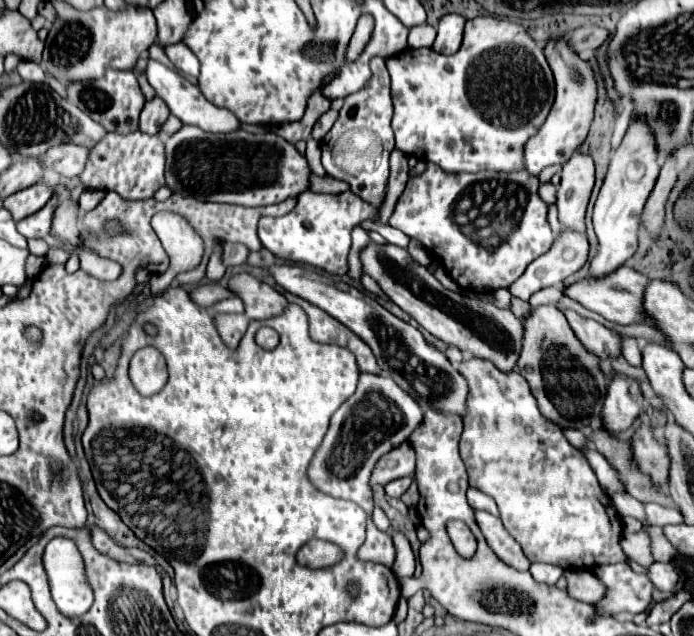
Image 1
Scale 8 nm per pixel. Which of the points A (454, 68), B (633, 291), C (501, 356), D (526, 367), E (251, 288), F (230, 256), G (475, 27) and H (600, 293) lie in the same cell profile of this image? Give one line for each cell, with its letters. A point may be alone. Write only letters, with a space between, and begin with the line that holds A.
A G
B H
C
D
E
F

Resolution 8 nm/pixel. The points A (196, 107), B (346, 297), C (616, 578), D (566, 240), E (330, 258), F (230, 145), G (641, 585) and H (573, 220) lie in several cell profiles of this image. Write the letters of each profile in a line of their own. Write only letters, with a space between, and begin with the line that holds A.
A
B
C G
D
E
F
H

